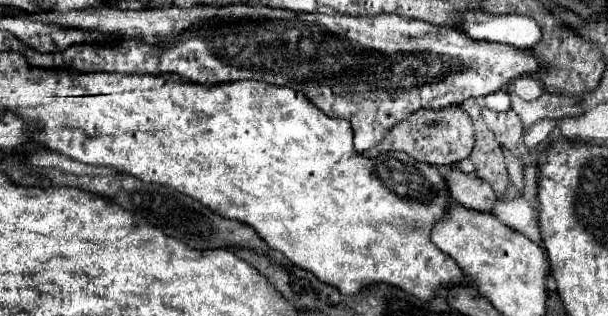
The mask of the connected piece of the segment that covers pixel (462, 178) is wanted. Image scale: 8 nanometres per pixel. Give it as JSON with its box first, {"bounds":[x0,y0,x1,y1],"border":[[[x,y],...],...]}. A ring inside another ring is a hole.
{"bounds":[441,167,497,211],"border":[[[445,167],[441,171],[443,171],[441,175],[445,177],[445,185],[447,185],[453,201],[457,201],[459,205],[465,205],[469,209],[491,211],[493,201],[497,197],[485,181],[481,181],[477,175],[465,173],[457,167]]]}

